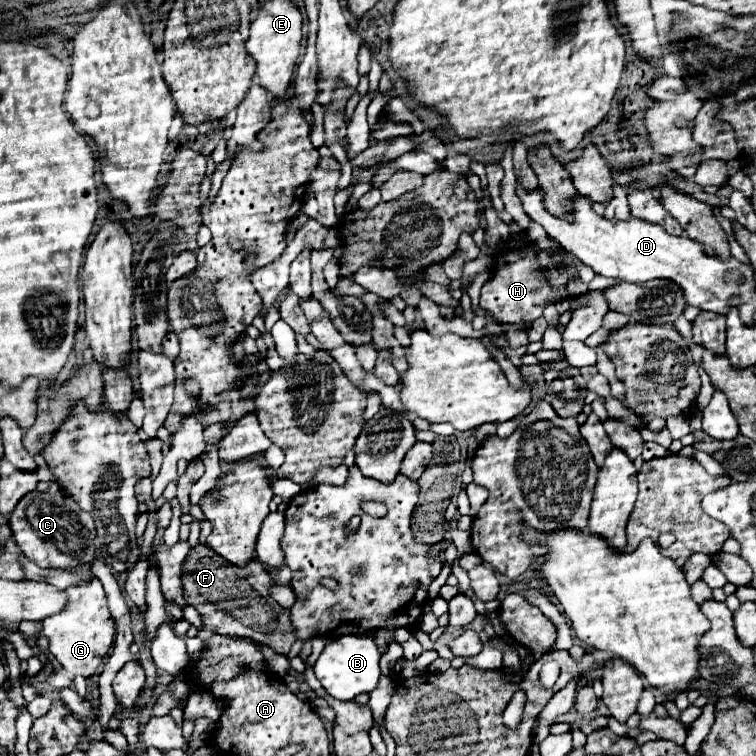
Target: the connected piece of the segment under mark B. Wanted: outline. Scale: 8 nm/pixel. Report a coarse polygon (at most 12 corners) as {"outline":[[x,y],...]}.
{"outline":[[369,636],[329,638],[313,672],[337,700],[381,676]]}

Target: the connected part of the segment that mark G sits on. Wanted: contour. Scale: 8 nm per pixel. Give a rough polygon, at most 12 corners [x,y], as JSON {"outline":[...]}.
{"outline":[[97,578],[67,588],[37,638],[67,672],[89,678],[115,640]]}

